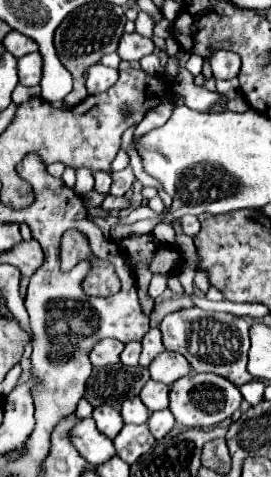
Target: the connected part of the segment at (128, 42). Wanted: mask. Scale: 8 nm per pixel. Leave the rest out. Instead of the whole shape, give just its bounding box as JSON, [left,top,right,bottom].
[117,32,155,62]

